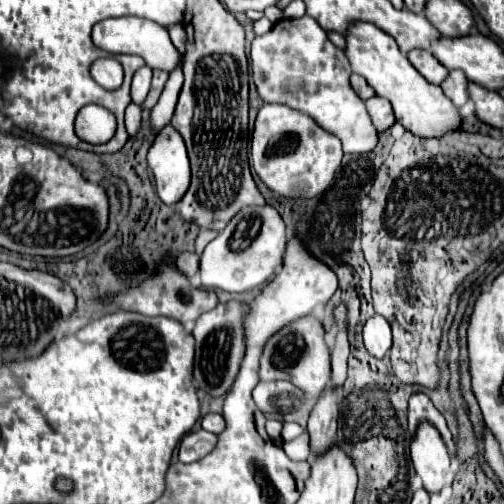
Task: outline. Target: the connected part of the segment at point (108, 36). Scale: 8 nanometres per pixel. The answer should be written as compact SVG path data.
M108 18L94 26L92 42L110 54L138 54L148 66L160 70L174 70L178 64L178 50L170 42L168 30L156 22L144 18Z

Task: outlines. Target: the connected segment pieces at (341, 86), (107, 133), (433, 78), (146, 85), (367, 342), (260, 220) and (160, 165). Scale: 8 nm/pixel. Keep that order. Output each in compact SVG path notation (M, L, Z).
M310 16L280 20L264 36L256 36L250 48L252 76L260 98L268 104L284 104L308 114L316 124L338 136L346 154L370 152L378 144L378 132L370 122L364 102L350 86L350 64L344 50L336 48L326 32Z
M88 104L76 116L76 134L88 142L108 142L116 132L116 118L114 114L100 106Z
M410 50L408 60L428 82L436 86L440 86L448 76L448 70L426 50Z
M142 66L132 78L132 98L138 106L144 104L148 92L150 92L150 82L152 82L152 70L148 66Z
M374 314L372 318L366 320L364 330L364 346L366 350L376 356L376 358L384 358L384 354L390 350L392 346L392 332L390 332L390 324L386 318L382 318L380 314Z
M272 206L260 208L244 208L238 212L230 224L204 248L200 256L200 276L204 290L224 290L224 292L246 292L258 288L270 280L276 268L282 266L282 254L286 250L286 226L280 214Z
M171 124L160 130L152 142L148 166L156 182L158 198L164 204L176 204L176 200L188 190L190 162L184 140Z

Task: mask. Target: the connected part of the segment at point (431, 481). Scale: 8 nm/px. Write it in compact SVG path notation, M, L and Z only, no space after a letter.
M430 424L420 426L420 430L416 432L410 444L410 458L428 494L436 494L444 486L452 486L454 476L450 470L448 450L440 434Z

